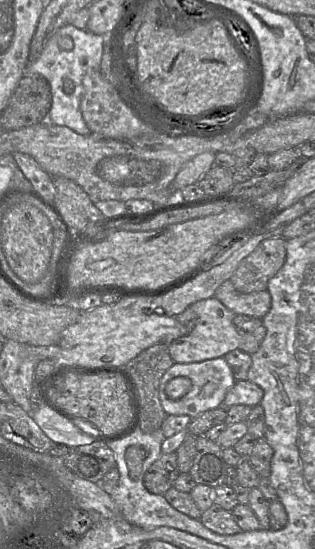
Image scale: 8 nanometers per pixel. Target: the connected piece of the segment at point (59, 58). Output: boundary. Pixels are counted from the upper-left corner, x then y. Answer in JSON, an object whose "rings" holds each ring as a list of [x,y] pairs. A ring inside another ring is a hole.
{"rings":[[[72,24],[65,25],[48,40],[40,56],[28,64],[24,75],[39,74],[50,85],[52,103],[45,123],[66,126],[80,135],[91,134],[80,109],[82,80],[88,70],[100,69],[105,38],[106,35],[97,35]],[[64,36],[69,36],[73,40],[74,48],[71,51],[64,51],[59,47],[58,40]]]}

